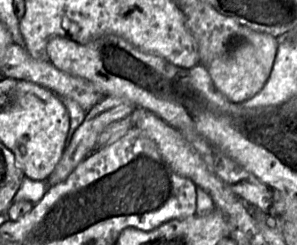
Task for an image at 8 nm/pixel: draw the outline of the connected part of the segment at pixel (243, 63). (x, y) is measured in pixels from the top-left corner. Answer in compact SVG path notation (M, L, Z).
M247 29L246 39L226 54L214 59L208 66L209 75L216 88L236 103L250 99L263 88L271 73L279 45L279 38Z

